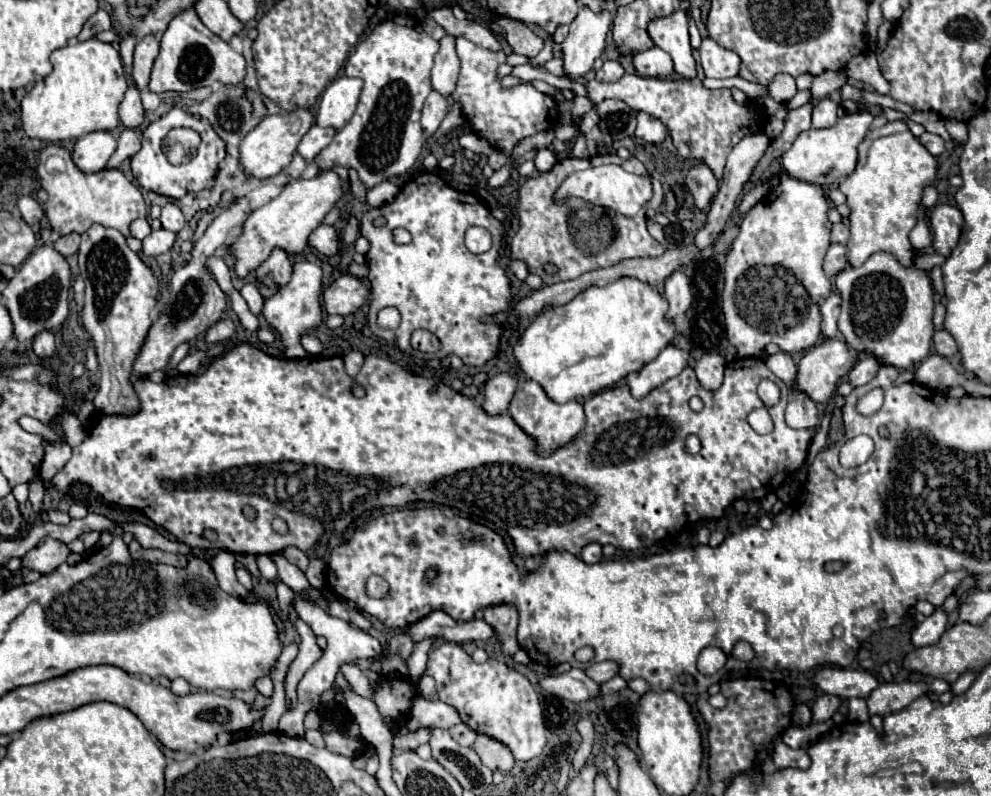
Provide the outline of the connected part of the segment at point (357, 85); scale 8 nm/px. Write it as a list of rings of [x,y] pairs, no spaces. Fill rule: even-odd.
[[[338,76],[322,94],[316,124],[318,126],[334,126],[340,130],[354,114],[358,98],[360,98],[362,82],[360,78]]]

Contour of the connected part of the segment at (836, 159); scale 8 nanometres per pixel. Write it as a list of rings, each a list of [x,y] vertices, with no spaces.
[[[868,110],[862,112],[848,112],[842,118],[838,118],[836,126],[832,128],[810,128],[804,134],[796,138],[792,148],[782,156],[782,166],[784,170],[796,178],[804,180],[810,184],[826,186],[826,184],[840,184],[848,174],[852,174],[856,166],[856,156],[858,156],[858,144],[864,140],[866,132],[870,130],[874,116]]]

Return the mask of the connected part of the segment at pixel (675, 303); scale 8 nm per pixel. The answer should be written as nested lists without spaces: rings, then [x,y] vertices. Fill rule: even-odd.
[[[676,270],[664,286],[664,298],[668,300],[668,320],[674,320],[676,316],[684,314],[690,308],[692,302],[692,292],[690,292],[690,280],[686,278],[684,272]]]

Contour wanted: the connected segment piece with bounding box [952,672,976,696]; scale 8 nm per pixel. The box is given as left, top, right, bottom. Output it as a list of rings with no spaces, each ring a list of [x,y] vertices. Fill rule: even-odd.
[[[966,672],[966,674],[962,674],[954,684],[952,684],[952,694],[954,696],[958,696],[958,694],[964,694],[966,690],[968,690],[968,686],[974,682],[974,674],[972,672]]]

